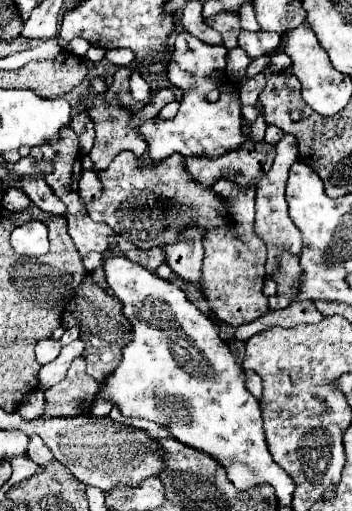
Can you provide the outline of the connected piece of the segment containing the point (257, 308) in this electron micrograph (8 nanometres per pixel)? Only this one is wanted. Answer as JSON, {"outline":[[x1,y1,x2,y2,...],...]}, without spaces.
{"outline":[[224,179,216,181,212,189,216,191,216,195,222,195,226,203,230,203,228,219,234,219,234,231,218,227,218,231,208,231,204,235,204,263,200,289,210,303,210,313,216,319,232,327,240,327,268,313,268,297,262,293,267,249,254,231,256,189,242,189]]}

